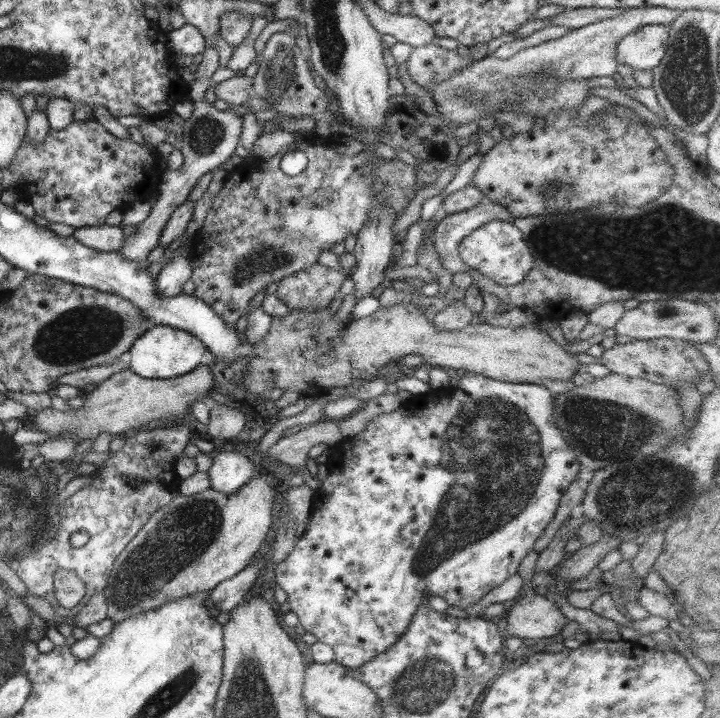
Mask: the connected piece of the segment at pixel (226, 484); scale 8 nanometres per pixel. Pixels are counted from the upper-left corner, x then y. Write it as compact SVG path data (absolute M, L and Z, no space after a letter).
M233 451L213 453L211 466L206 471L211 490L223 495L235 492L257 472L258 465L253 456Z

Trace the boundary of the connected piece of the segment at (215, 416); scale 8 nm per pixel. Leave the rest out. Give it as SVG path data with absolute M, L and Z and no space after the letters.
M223 404L208 410L208 418L205 430L211 439L232 439L245 426L245 416L239 410L223 406Z

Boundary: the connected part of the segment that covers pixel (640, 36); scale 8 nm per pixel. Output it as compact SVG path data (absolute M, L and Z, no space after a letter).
M641 26L615 45L617 64L625 64L633 70L655 68L667 51L667 36L666 26Z

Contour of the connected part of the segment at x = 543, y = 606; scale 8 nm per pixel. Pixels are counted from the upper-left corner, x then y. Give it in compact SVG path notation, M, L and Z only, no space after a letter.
M518 597L504 613L504 619L507 636L521 640L552 637L565 625L565 616L559 614L554 601L545 598L524 601Z

